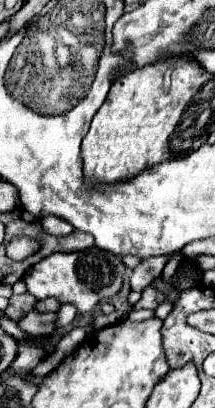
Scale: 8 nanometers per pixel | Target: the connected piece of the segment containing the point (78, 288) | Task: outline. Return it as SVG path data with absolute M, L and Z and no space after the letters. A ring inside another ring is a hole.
M94 246L84 252L72 252L72 254L56 252L52 256L46 256L44 260L40 260L40 264L34 264L28 270L28 274L24 276L24 282L28 286L28 292L38 300L54 296L60 304L72 302L76 304L78 312L86 314L96 310L96 306L104 298L114 296L122 288L124 274L126 274L126 268L120 256L112 256L110 252L104 252Z

